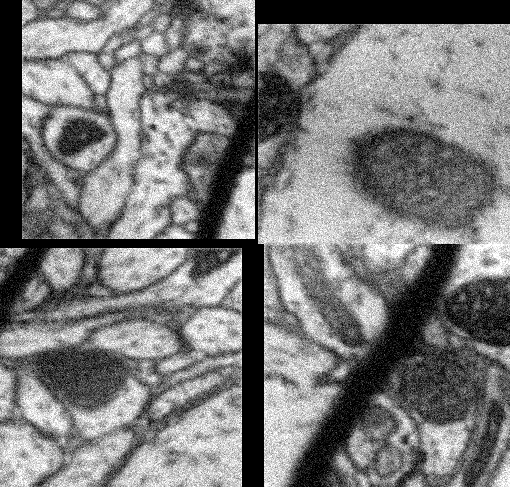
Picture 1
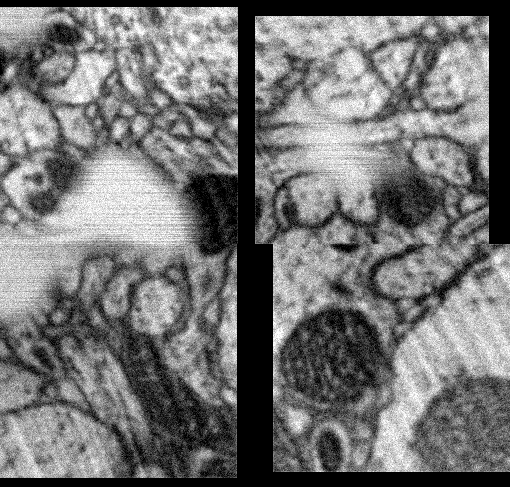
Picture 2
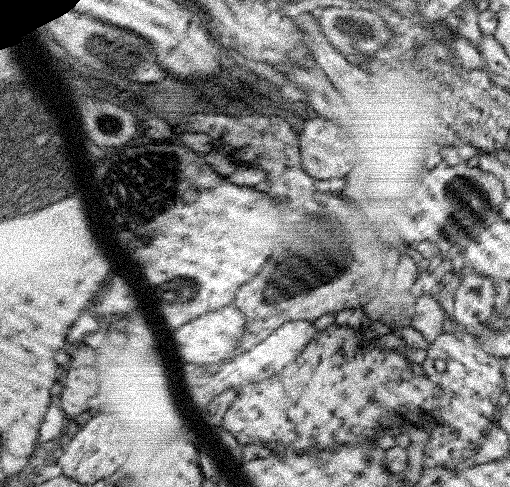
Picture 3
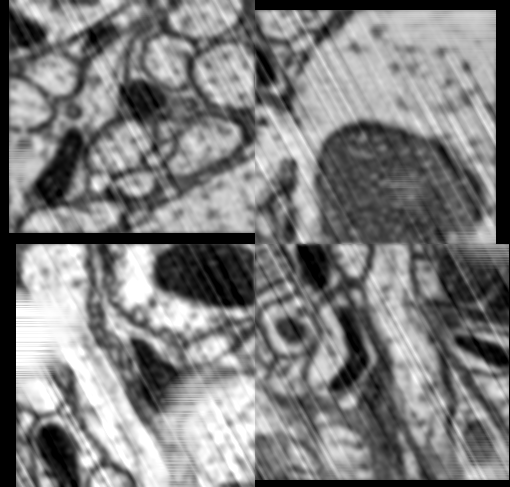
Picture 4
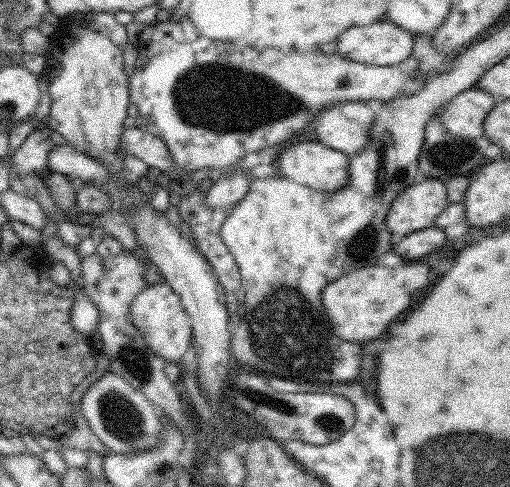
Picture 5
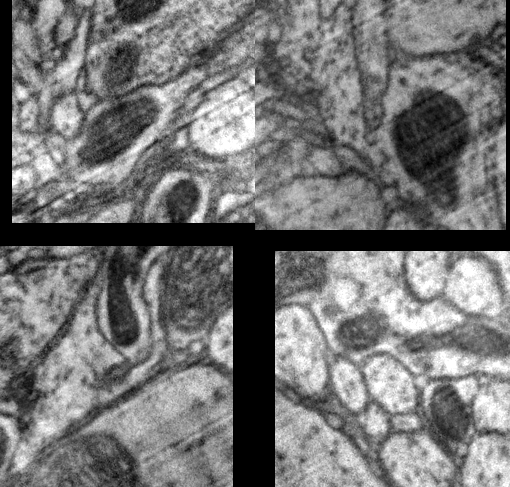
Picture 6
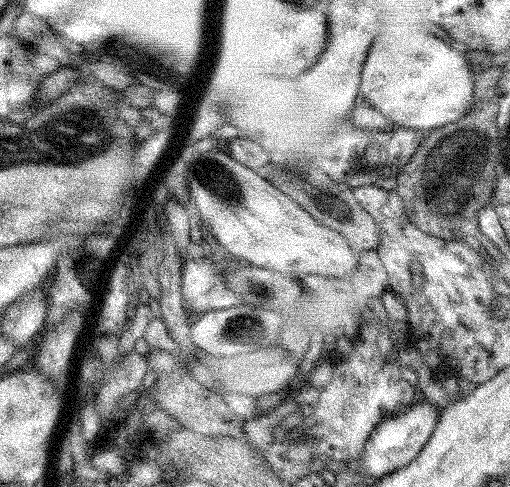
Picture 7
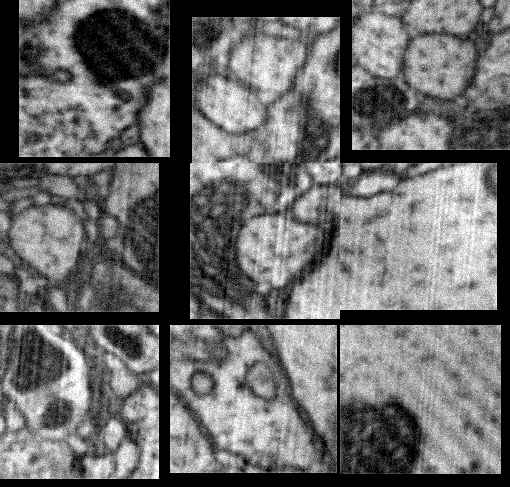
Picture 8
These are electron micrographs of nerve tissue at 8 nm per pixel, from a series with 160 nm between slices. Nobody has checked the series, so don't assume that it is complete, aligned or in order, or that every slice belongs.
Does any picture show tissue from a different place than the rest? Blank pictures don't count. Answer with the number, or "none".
7

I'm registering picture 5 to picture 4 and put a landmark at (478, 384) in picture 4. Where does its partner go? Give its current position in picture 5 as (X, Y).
(312, 455)

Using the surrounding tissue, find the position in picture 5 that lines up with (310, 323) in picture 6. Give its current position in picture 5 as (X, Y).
(330, 278)

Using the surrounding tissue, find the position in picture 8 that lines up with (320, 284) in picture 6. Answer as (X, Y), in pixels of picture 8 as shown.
(236, 205)

